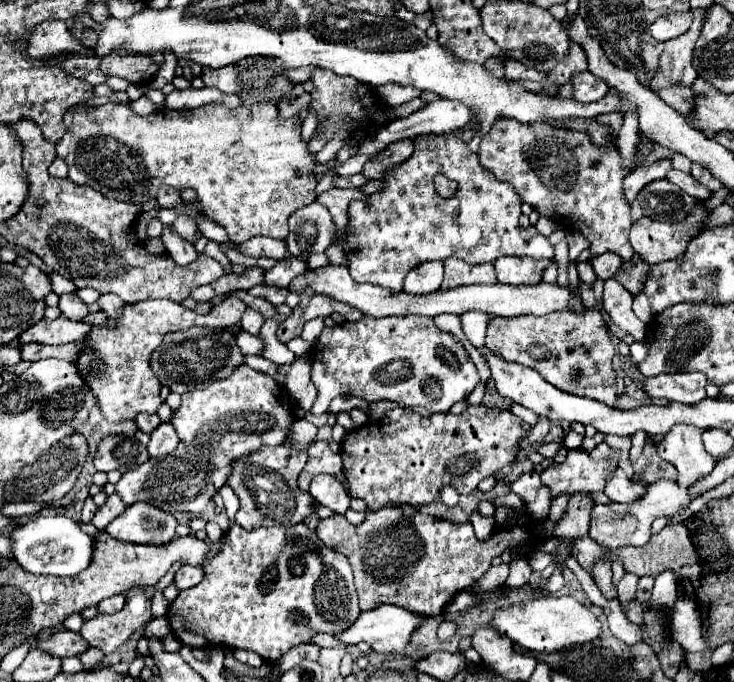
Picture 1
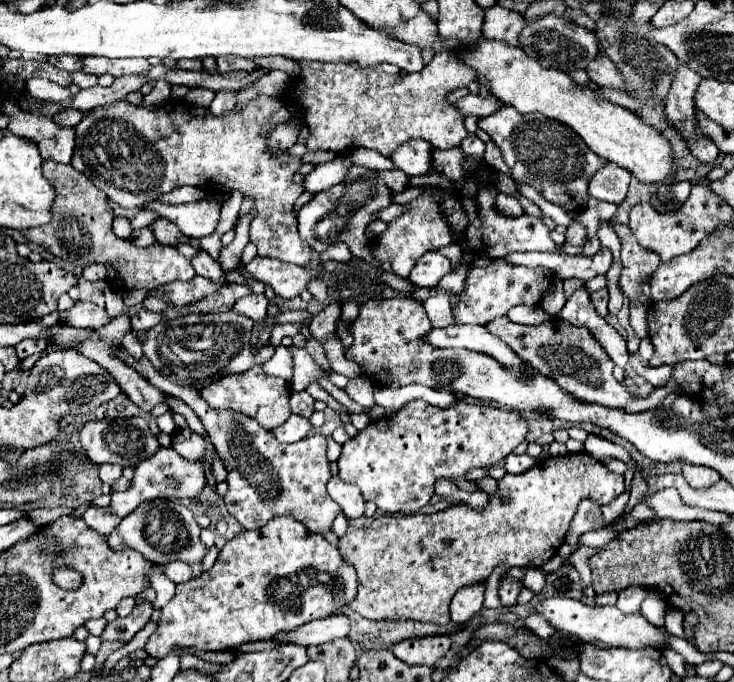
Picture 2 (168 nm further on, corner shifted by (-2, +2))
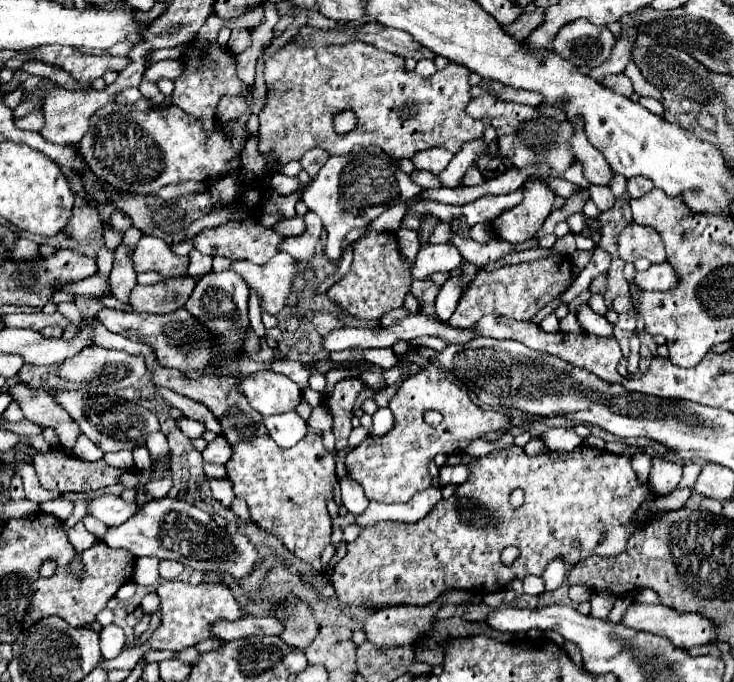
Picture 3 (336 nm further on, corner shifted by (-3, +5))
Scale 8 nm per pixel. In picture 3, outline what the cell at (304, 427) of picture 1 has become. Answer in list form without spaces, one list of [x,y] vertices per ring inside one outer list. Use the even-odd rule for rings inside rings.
[[[296,411],[264,417],[264,425],[280,447],[292,447],[306,435],[306,421]]]

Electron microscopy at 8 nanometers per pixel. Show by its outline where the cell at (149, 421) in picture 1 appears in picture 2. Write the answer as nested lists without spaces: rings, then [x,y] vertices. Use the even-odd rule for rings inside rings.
[[[167,412],[167,414],[159,416],[159,418],[157,418],[157,424],[159,424],[161,432],[165,432],[165,434],[173,434],[173,432],[177,430],[177,424],[175,424],[175,420],[173,420],[173,414],[171,414],[171,412]]]

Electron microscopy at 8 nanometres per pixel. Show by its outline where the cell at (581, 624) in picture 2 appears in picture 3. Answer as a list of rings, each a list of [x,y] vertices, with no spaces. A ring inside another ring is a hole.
[[[636,601],[626,609],[626,613],[620,619],[620,625],[632,627],[636,631],[668,637],[668,641],[672,641],[672,645],[676,645],[680,649],[692,649],[692,647],[704,645],[716,637],[714,625],[708,619],[700,617],[698,613],[678,613],[676,609],[670,609],[666,605],[646,605],[646,603],[636,603]]]

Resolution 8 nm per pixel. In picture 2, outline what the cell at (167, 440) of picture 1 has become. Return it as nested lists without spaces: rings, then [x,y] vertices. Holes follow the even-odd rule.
[[[183,428],[173,434],[173,450],[191,462],[197,462],[197,460],[203,460],[205,440],[199,434],[195,434],[193,430]]]

